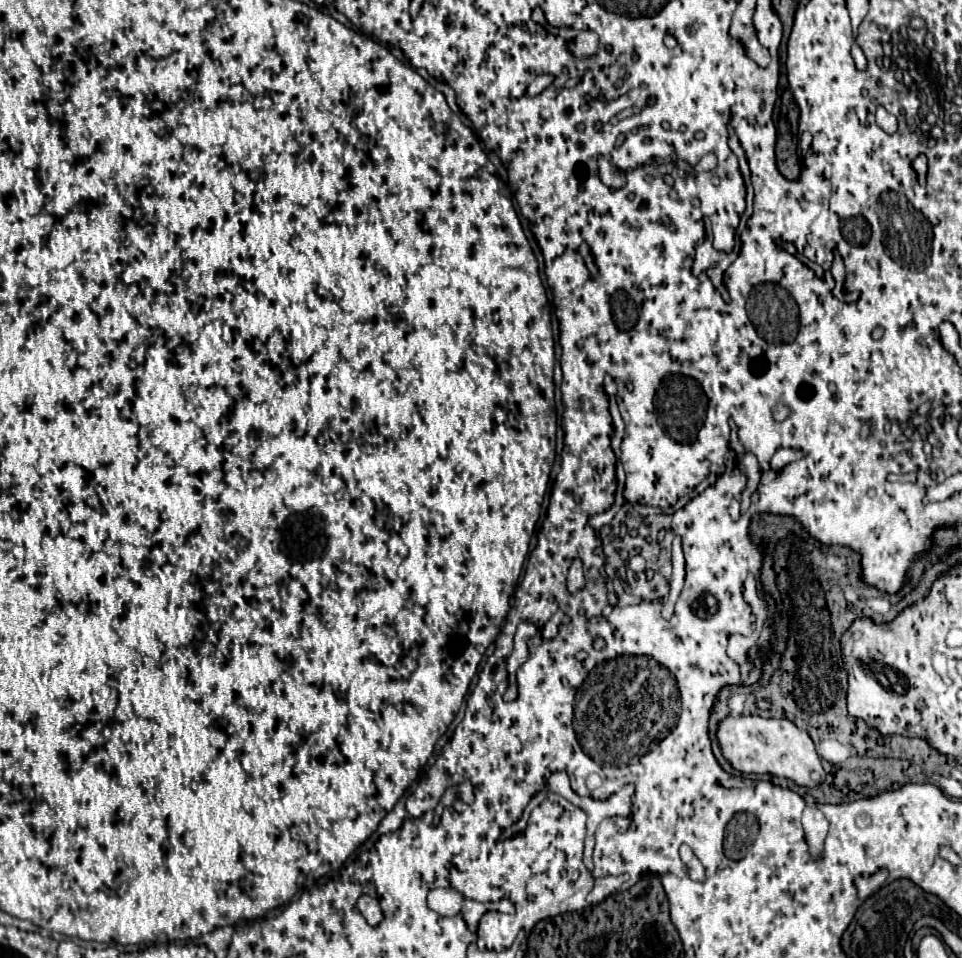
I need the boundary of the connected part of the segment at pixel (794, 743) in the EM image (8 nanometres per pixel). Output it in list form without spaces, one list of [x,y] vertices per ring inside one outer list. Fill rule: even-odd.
[[[727,715],[719,721],[717,743],[723,757],[741,773],[769,773],[787,777],[803,787],[817,787],[825,781],[821,759],[807,731],[801,731],[789,719],[763,719],[759,715]]]

